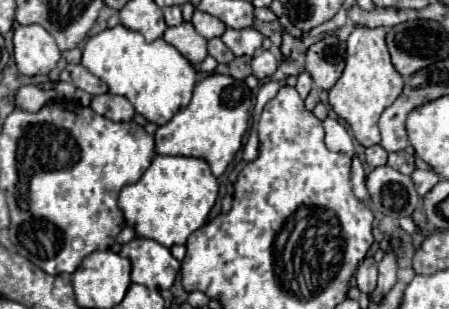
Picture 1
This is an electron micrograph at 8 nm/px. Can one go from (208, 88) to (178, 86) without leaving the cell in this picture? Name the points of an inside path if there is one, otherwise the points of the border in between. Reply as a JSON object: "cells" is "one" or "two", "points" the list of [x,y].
{"cells":"two","points":[[158,126],[163,126],[183,107],[188,106],[192,99],[194,86],[199,78]]}

